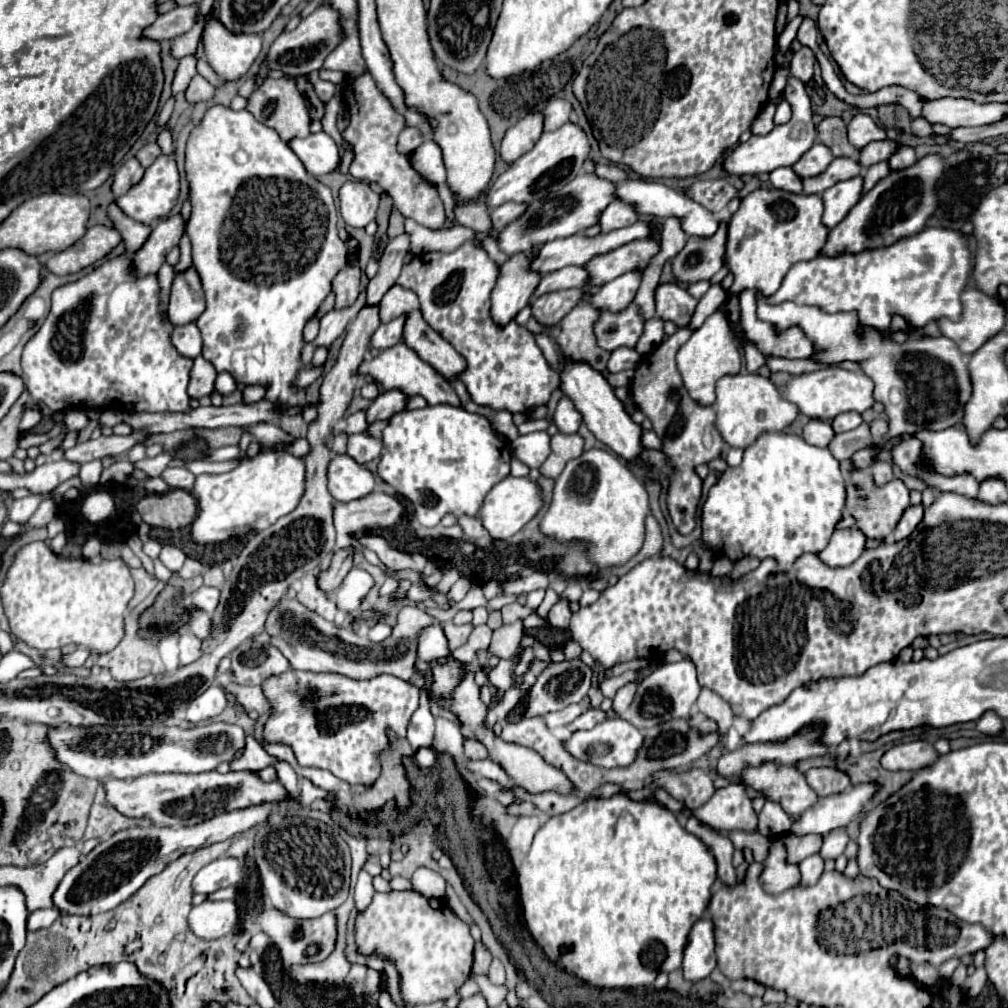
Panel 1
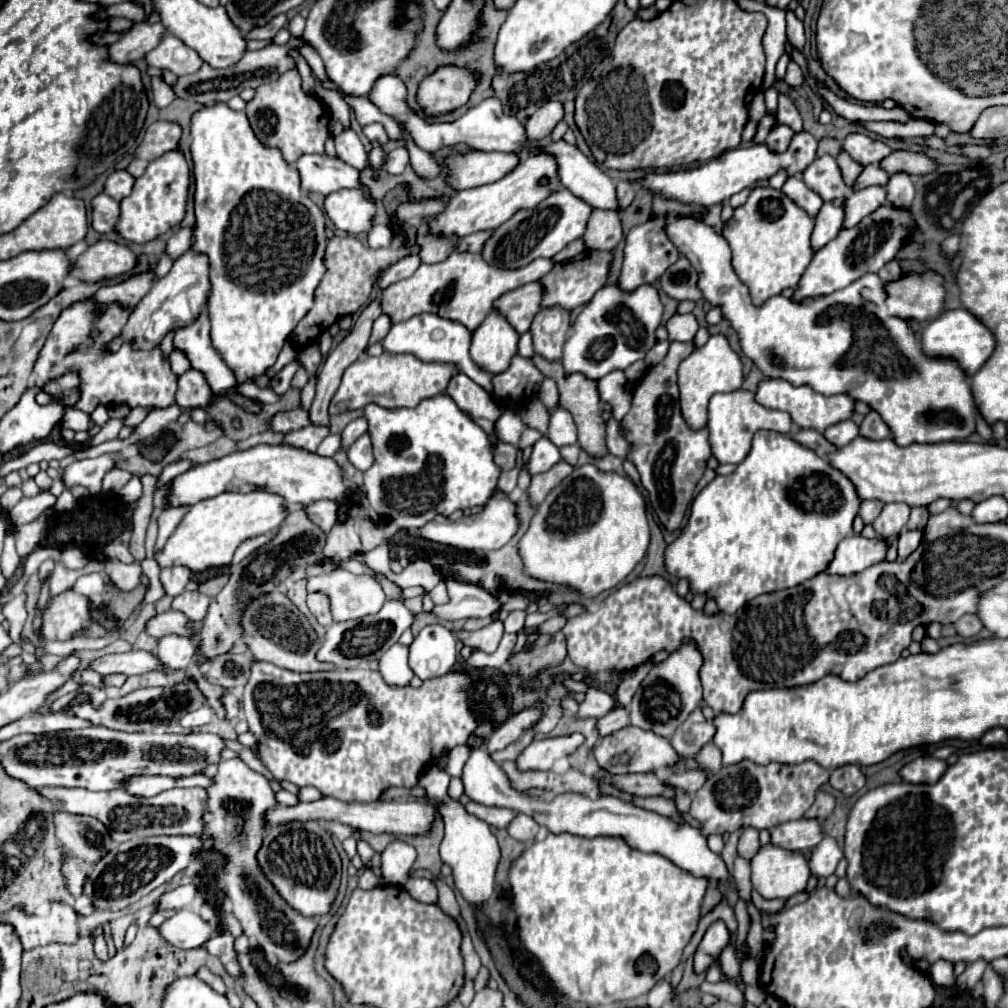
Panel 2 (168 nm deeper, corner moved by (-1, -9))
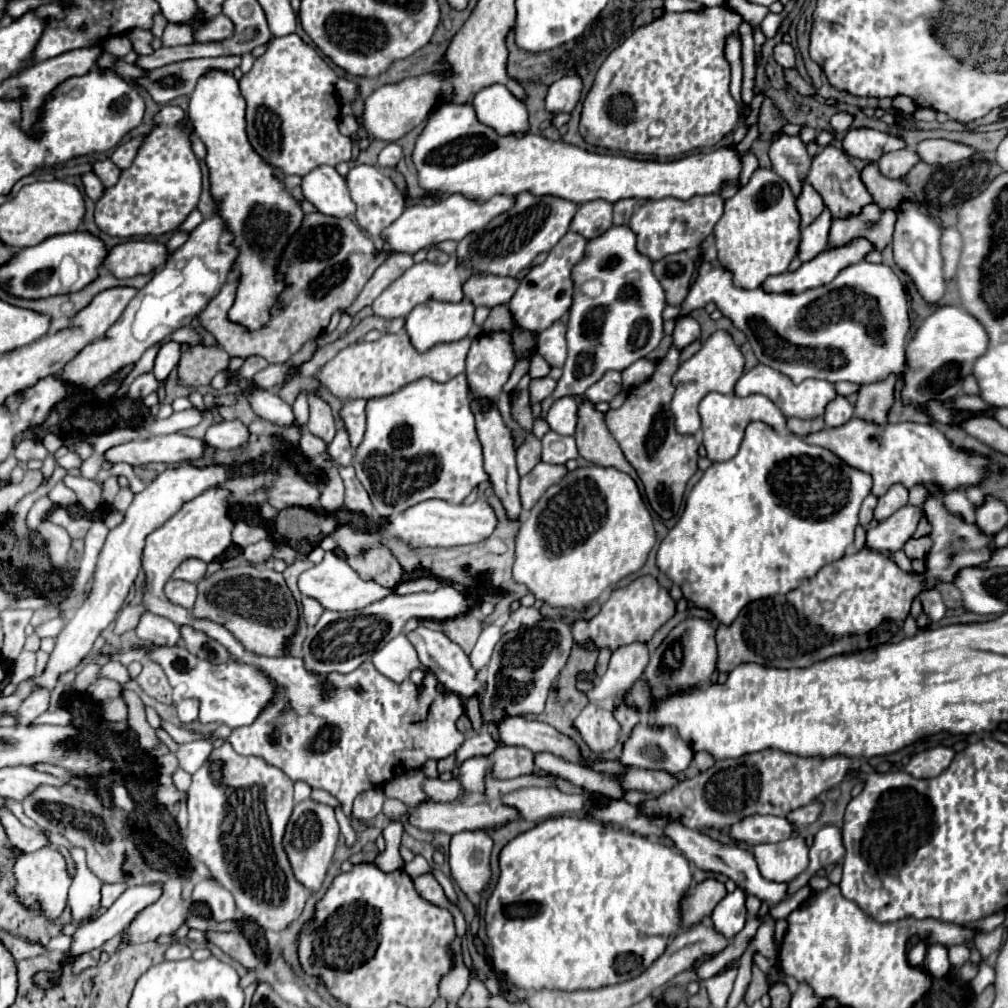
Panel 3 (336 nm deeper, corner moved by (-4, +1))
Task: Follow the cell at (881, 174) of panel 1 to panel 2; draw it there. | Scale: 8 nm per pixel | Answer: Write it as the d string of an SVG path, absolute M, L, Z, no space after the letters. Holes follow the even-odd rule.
M873 185L863 191L851 193L845 205L843 227L855 227L855 223L859 223L863 217L867 217L871 211L875 211L875 207L881 207L883 203L887 203L887 191L881 185Z

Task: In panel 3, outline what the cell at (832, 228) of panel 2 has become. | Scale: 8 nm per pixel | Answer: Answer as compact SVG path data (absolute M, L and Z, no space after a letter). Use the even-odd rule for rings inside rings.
M822 211L822 215L818 217L818 221L814 221L814 225L808 225L806 229L802 229L800 245L798 245L798 253L796 253L802 263L814 259L818 253L822 253L826 249L830 225L832 225L830 213Z

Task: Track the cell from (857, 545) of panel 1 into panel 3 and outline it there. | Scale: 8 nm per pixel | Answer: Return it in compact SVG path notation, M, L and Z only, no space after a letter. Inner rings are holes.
M904 505L894 515L884 519L878 527L866 531L866 547L882 553L894 553L914 535L918 521L924 517L922 507Z

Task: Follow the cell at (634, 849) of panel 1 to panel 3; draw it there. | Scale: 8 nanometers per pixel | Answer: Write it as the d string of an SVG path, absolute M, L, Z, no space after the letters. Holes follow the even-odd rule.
M554 817L536 825L526 833L520 833L500 851L498 865L500 865L500 875L492 895L486 901L486 915L484 915L486 935L492 949L492 967L496 973L502 973L508 983L524 991L540 991L546 987L560 991L600 989L606 985L616 985L638 977L664 953L668 939L678 931L678 901L682 901L682 893L686 893L686 889L692 883L690 863L680 851L666 847L660 841L624 829L616 829L614 825L608 823L588 821L587 818L578 819L578 817Z

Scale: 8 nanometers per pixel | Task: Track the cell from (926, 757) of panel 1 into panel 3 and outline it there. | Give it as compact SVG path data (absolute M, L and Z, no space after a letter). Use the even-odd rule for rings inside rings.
M934 747L934 749L922 751L916 757L912 757L910 763L904 767L904 771L916 779L938 777L944 769L948 769L954 755L956 753L952 747Z

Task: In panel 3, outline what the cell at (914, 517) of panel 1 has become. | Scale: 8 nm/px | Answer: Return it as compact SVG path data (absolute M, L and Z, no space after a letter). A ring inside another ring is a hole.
M930 537L910 539L910 541L904 545L904 553L908 555L908 559L926 559L930 547L932 547L932 539L930 539Z

